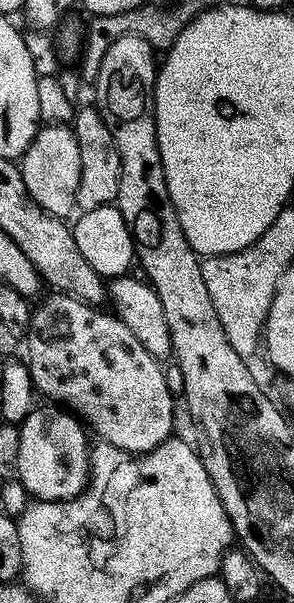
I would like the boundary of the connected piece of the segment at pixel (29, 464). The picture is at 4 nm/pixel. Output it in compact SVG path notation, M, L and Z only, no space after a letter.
M56 405L44 406L32 411L20 427L21 448L16 474L33 500L41 503L65 503L77 499L88 489L92 473L89 432L85 424L67 410Z

